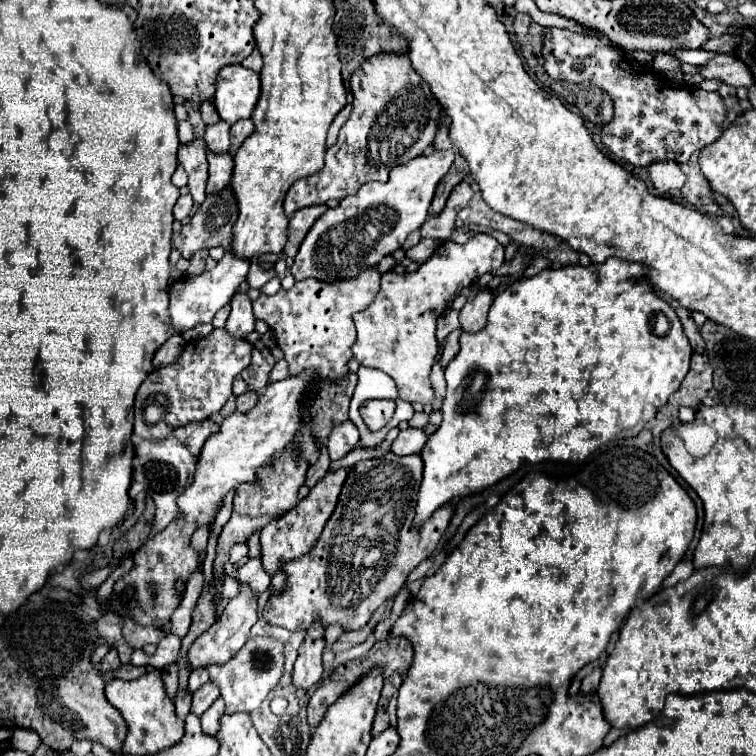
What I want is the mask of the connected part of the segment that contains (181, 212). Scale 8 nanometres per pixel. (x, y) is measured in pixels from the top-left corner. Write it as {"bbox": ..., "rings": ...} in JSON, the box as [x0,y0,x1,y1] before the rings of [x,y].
{"bbox":[173,194,193,220],"rings":[[[187,194],[187,196],[179,196],[175,208],[173,208],[173,214],[175,214],[175,220],[183,220],[191,214],[191,208],[193,208],[193,198]]]}

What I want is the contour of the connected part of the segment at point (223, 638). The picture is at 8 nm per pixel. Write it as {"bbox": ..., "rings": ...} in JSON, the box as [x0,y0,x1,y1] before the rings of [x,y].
{"bbox":[189,584,257,668],"rings":[[[241,584],[241,590],[239,594],[225,606],[225,610],[221,612],[219,620],[205,632],[201,634],[193,646],[189,648],[189,662],[193,668],[205,668],[213,662],[219,662],[223,664],[225,660],[231,660],[237,650],[247,642],[249,638],[249,630],[251,626],[257,622],[257,594],[247,586],[247,584]]]}

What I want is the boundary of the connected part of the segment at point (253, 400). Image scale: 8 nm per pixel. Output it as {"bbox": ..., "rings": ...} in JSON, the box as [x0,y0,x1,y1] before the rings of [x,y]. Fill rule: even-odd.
{"bbox":[237,392,257,412],"rings":[[[245,392],[237,396],[237,412],[249,412],[257,404],[257,394],[255,392]]]}

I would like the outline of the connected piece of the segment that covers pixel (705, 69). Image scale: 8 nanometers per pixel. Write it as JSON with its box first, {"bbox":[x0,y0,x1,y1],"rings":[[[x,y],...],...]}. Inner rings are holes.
{"bbox":[699,54,755,88],"rings":[[[717,54],[715,58],[711,58],[707,64],[699,66],[699,74],[705,78],[705,80],[721,80],[723,84],[727,86],[745,86],[749,88],[755,80],[753,80],[753,74],[749,72],[749,68],[733,58],[731,54]]]}

